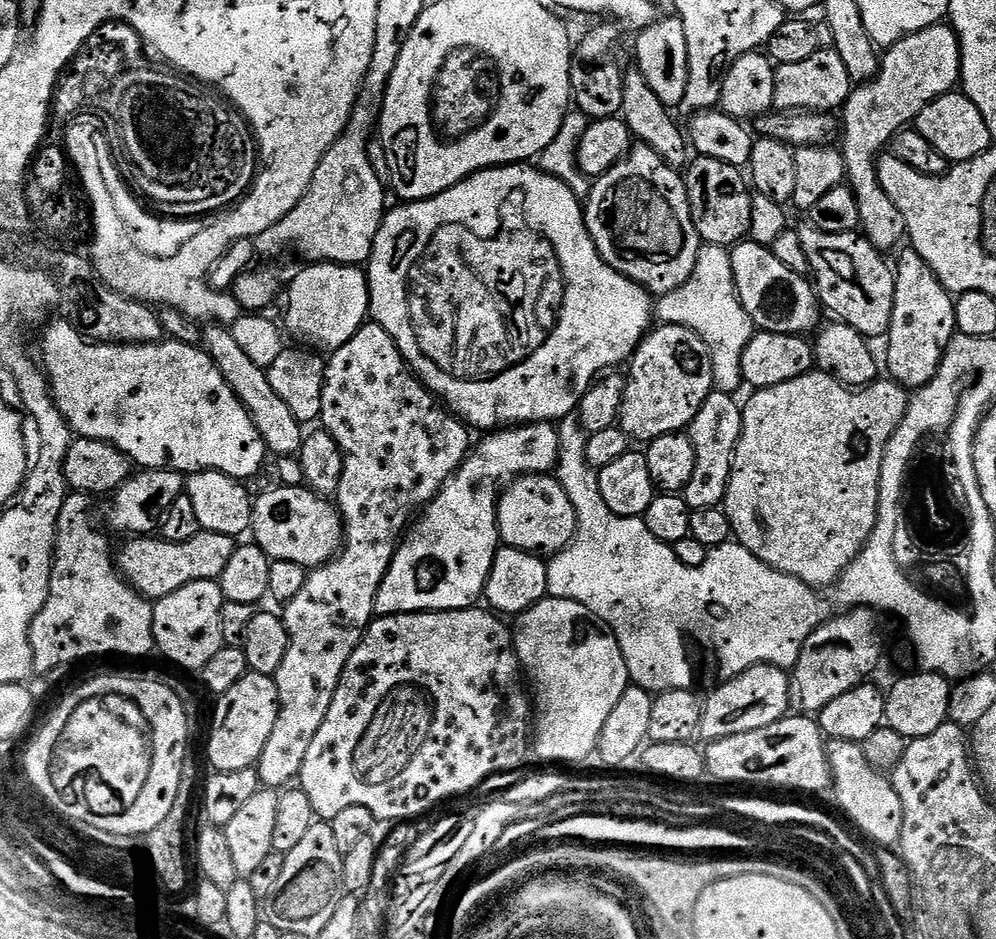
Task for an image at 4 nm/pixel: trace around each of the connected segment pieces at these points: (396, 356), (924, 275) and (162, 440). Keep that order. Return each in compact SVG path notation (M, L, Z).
M375 322L365 323L364 327L358 330L358 334L354 334L354 338L350 338L350 342L346 342L346 346L335 349L327 357L324 369L324 389L322 390L320 420L322 421L323 431L329 432L338 442L340 449L344 451L342 482L338 486L334 497L334 503L340 509L340 517L344 519L344 543L340 551L327 564L321 564L319 568L313 568L309 571L306 578L306 586L302 586L302 591L293 600L289 600L283 605L282 619L288 631L288 649L284 655L282 666L277 670L274 677L278 686L278 698L280 699L278 722L274 722L274 734L270 734L270 742L266 742L266 750L262 750L258 765L261 785L273 790L283 790L299 777L302 770L302 762L306 762L306 753L310 750L310 745L314 743L314 734L318 734L318 729L322 727L322 722L326 722L326 710L330 710L330 702L334 702L334 690L338 690L338 682L342 678L342 670L346 670L346 662L350 662L354 650L358 647L361 640L364 639L364 633L367 632L368 625L372 623L376 616L378 590L386 578L390 562L396 556L397 547L401 543L410 521L421 509L431 504L440 495L440 490L443 488L444 483L464 465L464 461L470 455L470 444L468 448L469 429L464 421L453 415L433 393L424 387L423 383L414 375L412 369L408 367L408 361L405 360L403 354L398 350L394 338L390 338L390 334L386 334L386 330L382 325Z
M905 250L900 256L900 261L895 261L896 293L894 294L894 314L890 318L890 330L886 337L888 343L888 364L886 360L886 372L891 379L903 388L915 390L924 388L938 374L940 363L944 361L944 351L953 336L957 335L956 306L957 301L953 293L948 292L942 286L942 282L926 266L926 262L917 252Z
M53 319L43 329L43 332L45 332L44 337L40 340L40 358L38 357L38 360L51 387L51 395L53 400L55 400L57 410L64 416L68 427L72 429L77 437L85 440L101 440L107 444L113 444L115 448L122 450L131 458L133 465L139 466L144 470L171 468L174 472L185 474L221 472L227 476L232 476L238 481L248 482L248 479L263 466L264 456L266 457L263 438L261 438L254 426L250 414L242 406L242 402L234 394L234 390L230 390L226 378L222 378L218 366L214 366L214 362L209 358L203 347L195 344L184 344L181 340L173 340L171 338L164 338L159 343L152 344L95 343L85 338L81 329L75 323L72 325L68 320L55 320Z

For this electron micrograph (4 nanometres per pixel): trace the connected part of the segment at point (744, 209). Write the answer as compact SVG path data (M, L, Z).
M696 156L686 169L686 183L694 226L704 244L735 246L748 236L754 192L741 169L718 162L718 158Z

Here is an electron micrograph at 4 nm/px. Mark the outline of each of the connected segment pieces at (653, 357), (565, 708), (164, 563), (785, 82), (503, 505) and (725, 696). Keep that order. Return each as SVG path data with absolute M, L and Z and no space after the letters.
M662 324L649 331L636 348L630 367L632 369L626 372L624 405L620 411L618 427L632 442L644 440L643 442L649 444L668 433L685 431L715 387L708 344L688 327L679 327L676 324Z
M545 598L539 600L537 604L534 606L530 606L530 610L526 610L525 612L521 612L519 616L515 617L514 620L514 639L516 642L516 653L518 654L518 658L520 659L520 667L526 673L527 679L530 681L532 679L532 684L536 687L536 696L534 692L534 752L541 756L544 760L561 760L564 764L572 764L575 760L584 760L588 755L595 753L597 751L598 745L600 743L600 735L602 734L602 728L606 726L606 720L610 718L610 714L614 710L614 706L618 706L618 702L622 698L622 694L625 690L630 686L630 677L628 675L628 663L626 662L626 658L624 657L624 651L620 648L620 644L616 641L616 635L612 633L611 628L600 623L599 620L596 619L595 614L593 614L590 610L586 610L586 606L582 606L578 602L574 602L573 600L563 600L562 598Z
M201 531L194 534L186 542L170 542L155 535L129 539L129 544L118 552L120 575L140 593L141 596L155 602L166 598L166 594L174 594L174 590L182 590L190 582L203 580L219 581L222 570L230 558L234 558L234 550L238 547L237 537Z
M824 46L818 54L803 62L790 62L777 67L772 106L776 112L832 114L835 113L835 108L843 109L849 103L847 100L852 96L852 88L854 89L854 82L850 78L850 70L846 70L846 65L842 62L842 54L838 54L831 46Z
M552 474L517 476L501 491L500 503L496 506L496 525L501 541L507 547L535 552L555 554L571 542L576 533L576 515L566 490Z
M756 664L732 680L717 683L713 688L716 689L709 694L708 700L706 696L703 701L704 718L699 730L699 735L705 736L705 741L708 742L730 738L734 734L746 734L750 730L762 730L762 726L770 726L783 720L790 712L788 703L793 703L794 700L794 689L790 683L789 673L783 668L775 668L772 664Z

